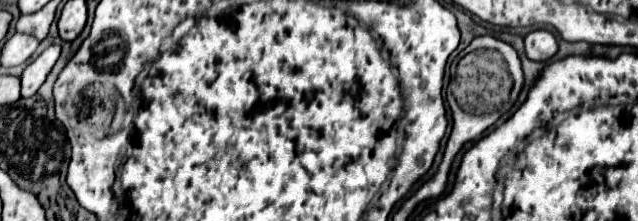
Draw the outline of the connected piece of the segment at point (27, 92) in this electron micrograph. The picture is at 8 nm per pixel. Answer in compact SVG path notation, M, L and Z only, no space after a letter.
M52 44L32 64L26 66L26 70L22 72L22 98L30 98L38 92L38 88L44 84L44 80L50 72L50 68L56 64L60 50L62 48L58 44Z

